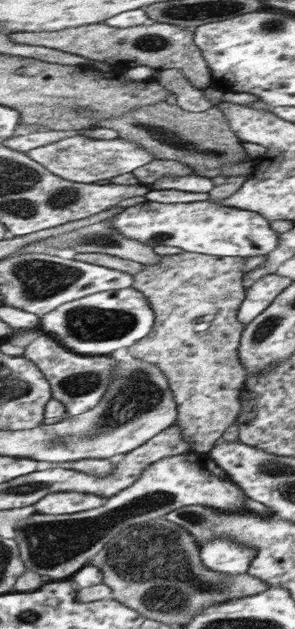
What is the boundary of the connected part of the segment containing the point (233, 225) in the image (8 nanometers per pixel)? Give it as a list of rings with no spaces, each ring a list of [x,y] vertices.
[[[210,200],[193,203],[160,203],[147,201],[145,203],[125,208],[120,214],[111,219],[113,227],[117,227],[125,237],[137,239],[141,243],[157,247],[157,245],[171,245],[179,247],[185,252],[205,254],[214,257],[243,257],[267,256],[278,246],[279,233],[271,226],[267,218],[252,210],[237,209]]]

